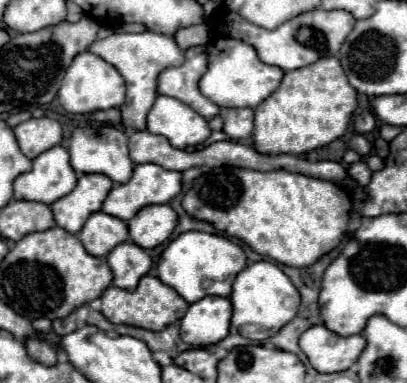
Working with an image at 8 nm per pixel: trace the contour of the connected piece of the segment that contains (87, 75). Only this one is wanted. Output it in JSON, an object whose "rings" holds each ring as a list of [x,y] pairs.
{"rings":[[[84,51],[84,53],[78,53],[72,65],[68,67],[66,77],[58,91],[58,101],[68,113],[92,113],[100,109],[120,107],[124,103],[124,91],[126,91],[124,79],[116,71],[116,67],[106,63],[102,57],[90,51]]]}

